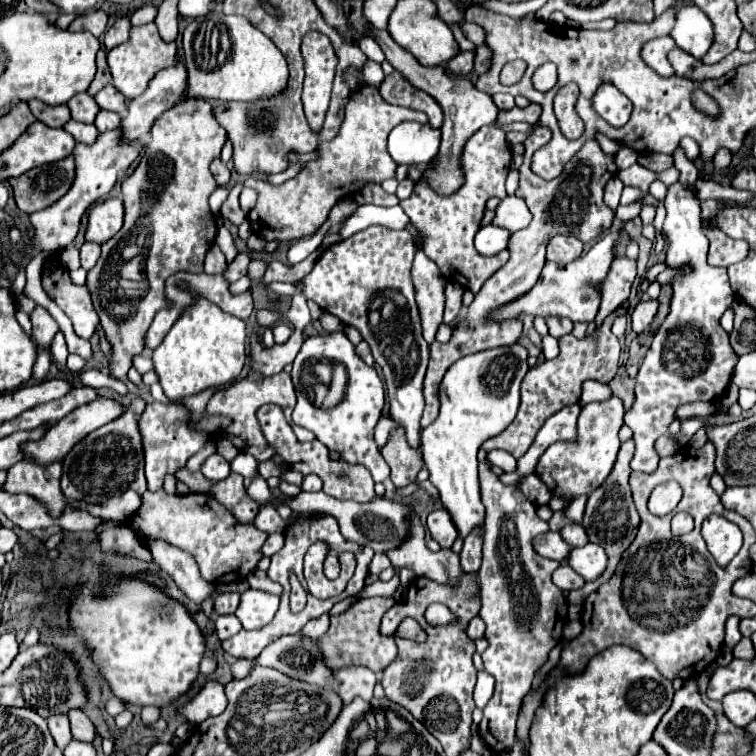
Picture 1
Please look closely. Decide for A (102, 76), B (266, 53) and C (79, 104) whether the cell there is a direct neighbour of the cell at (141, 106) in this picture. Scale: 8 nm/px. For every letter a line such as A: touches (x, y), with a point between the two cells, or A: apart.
A: apart
B: touches (186, 73)
C: apart

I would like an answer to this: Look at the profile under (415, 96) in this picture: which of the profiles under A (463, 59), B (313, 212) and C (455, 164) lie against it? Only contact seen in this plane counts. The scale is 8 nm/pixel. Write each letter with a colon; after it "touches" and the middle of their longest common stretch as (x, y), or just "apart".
A: apart
B: touches (403, 106)
C: touches (425, 92)

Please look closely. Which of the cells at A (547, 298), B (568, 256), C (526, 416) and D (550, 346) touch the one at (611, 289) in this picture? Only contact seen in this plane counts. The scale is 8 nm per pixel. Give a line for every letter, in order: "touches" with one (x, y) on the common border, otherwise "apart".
A: touches (599, 287)
B: apart
C: touches (610, 314)
D: apart

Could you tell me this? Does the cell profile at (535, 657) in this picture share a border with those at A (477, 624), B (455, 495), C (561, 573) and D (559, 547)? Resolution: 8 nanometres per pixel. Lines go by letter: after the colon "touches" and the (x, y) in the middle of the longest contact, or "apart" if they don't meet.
A: touches (484, 623)
B: touches (480, 494)
C: touches (553, 581)
D: touches (539, 553)

